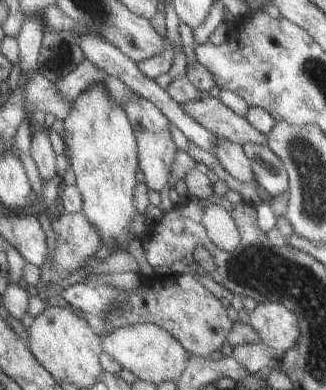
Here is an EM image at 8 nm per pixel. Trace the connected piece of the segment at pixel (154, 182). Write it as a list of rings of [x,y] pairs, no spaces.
[[[133,96],[123,105],[127,120],[131,123],[135,135],[137,147],[137,164],[143,173],[144,184],[147,189],[154,189],[158,193],[167,188],[166,179],[170,174],[170,164],[175,153],[174,142],[170,139],[167,119],[160,113],[160,110],[147,99],[140,96]]]

